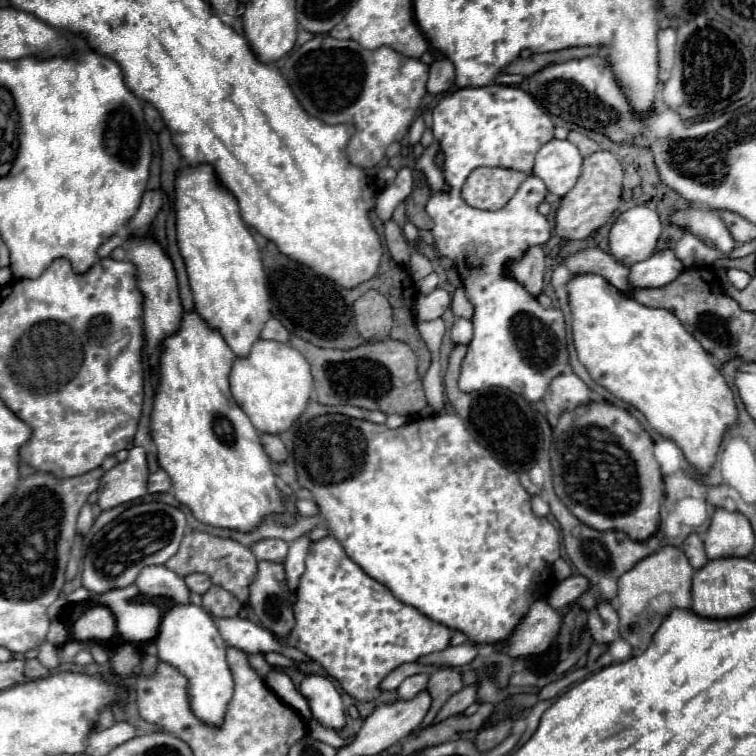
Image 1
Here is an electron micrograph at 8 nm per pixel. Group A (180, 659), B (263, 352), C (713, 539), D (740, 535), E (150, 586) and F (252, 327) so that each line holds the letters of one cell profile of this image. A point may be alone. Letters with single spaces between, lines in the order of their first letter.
A
B
C D
E
F

